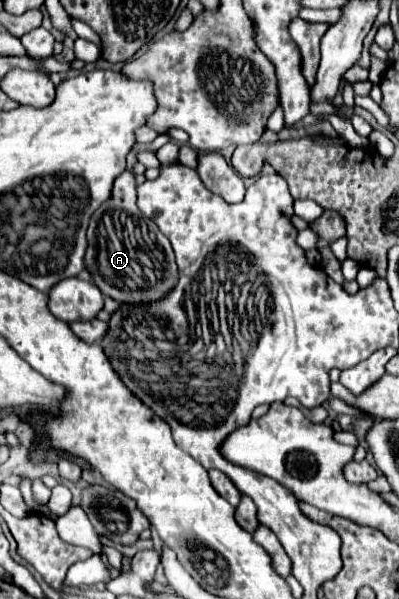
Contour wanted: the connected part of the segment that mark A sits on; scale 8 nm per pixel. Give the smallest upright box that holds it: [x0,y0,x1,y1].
[86,170,178,304]

